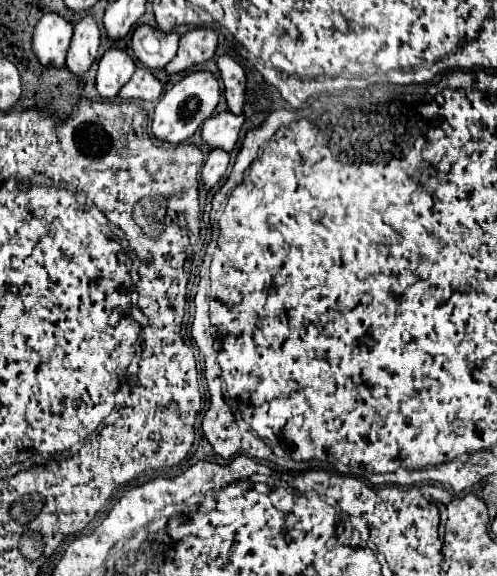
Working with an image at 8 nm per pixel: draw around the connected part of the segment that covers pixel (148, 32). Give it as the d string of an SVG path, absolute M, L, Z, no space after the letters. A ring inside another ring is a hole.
M142 23L134 31L132 49L142 65L152 71L158 71L176 55L178 39L180 35L176 31L164 33L158 27Z

